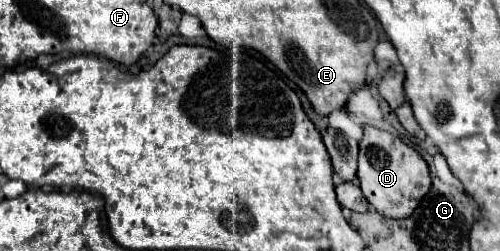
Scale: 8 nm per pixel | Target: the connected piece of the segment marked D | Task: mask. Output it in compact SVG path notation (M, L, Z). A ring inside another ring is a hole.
M365 126L365 136L359 142L359 186L367 202L385 218L409 218L431 188L427 162L397 136Z

